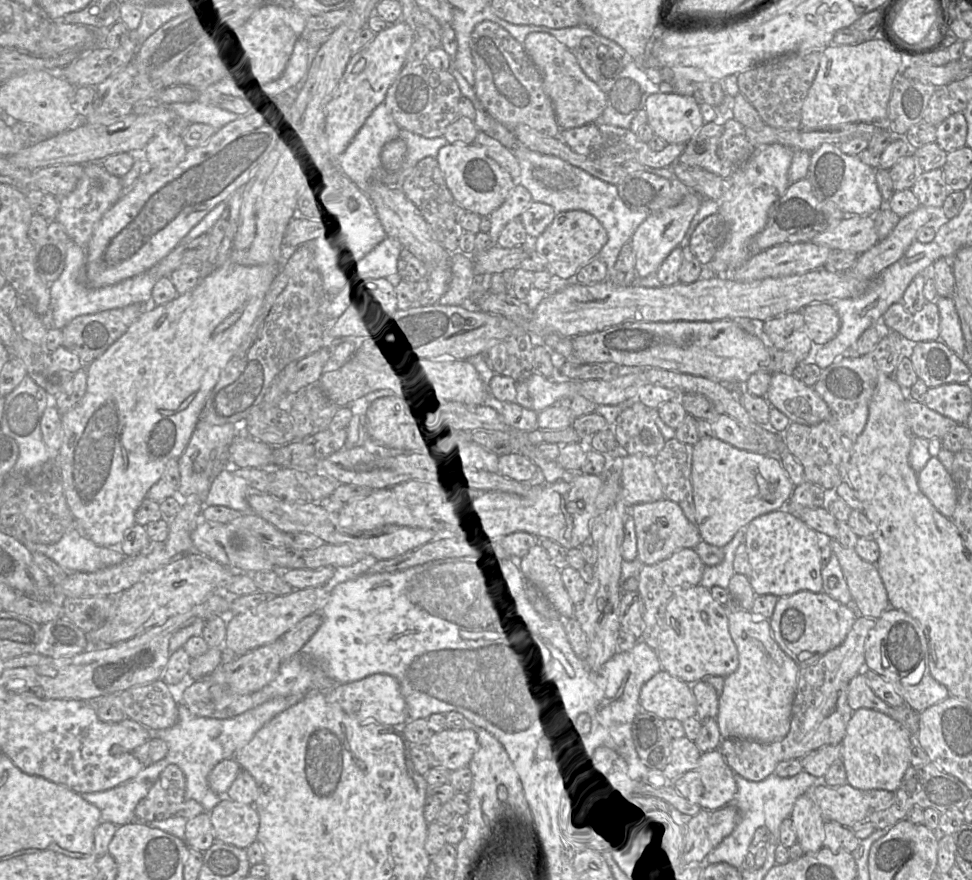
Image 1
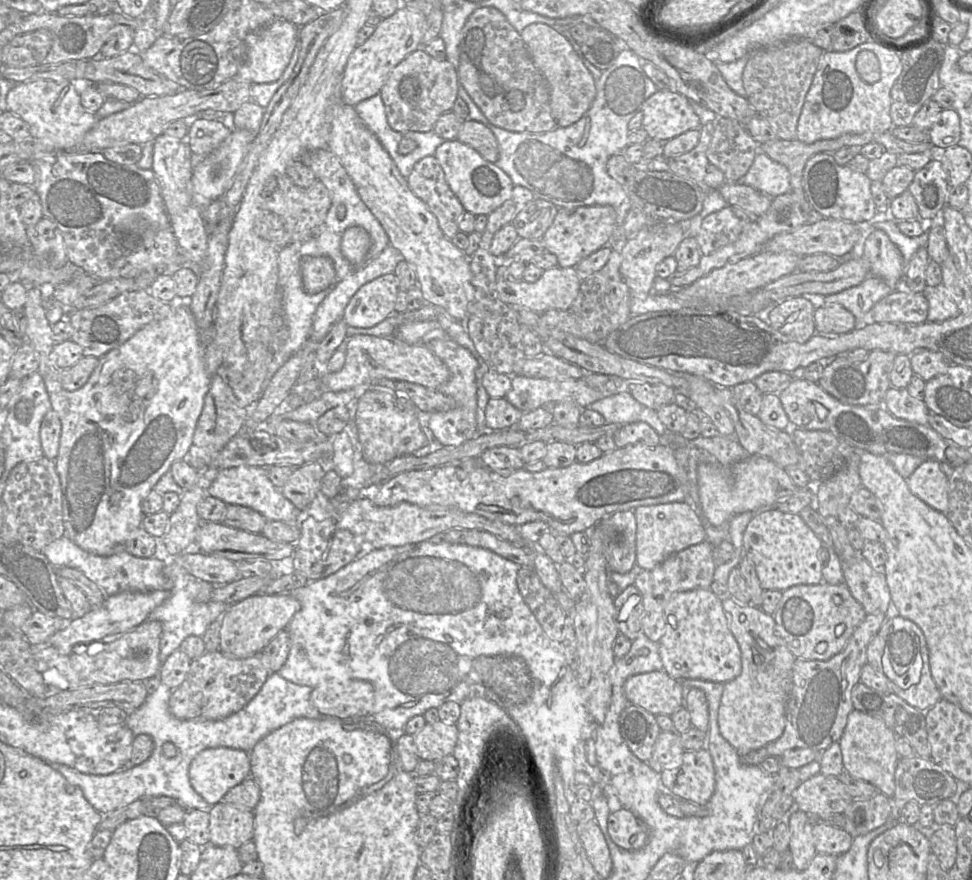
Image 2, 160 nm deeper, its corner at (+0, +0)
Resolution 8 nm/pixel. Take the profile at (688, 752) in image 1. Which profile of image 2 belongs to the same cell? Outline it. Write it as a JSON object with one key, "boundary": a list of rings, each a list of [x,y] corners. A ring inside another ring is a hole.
{"boundary":[[[661,731],[653,746],[648,765],[658,774],[673,767],[685,752],[680,742],[680,734],[675,731]]]}

